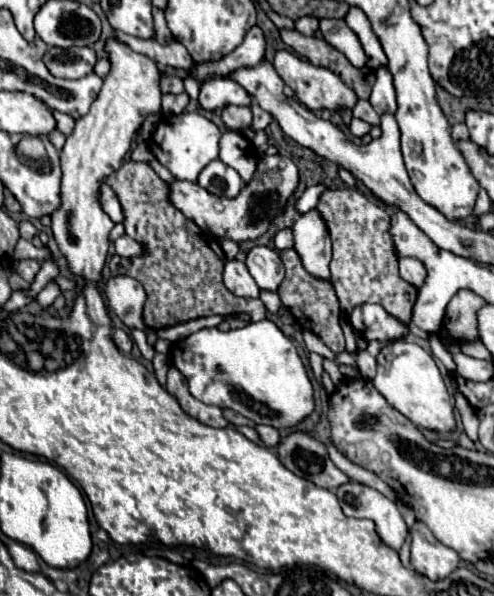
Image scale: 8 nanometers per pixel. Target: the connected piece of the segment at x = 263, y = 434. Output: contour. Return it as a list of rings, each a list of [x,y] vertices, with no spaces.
[[[257,424],[255,430],[257,430],[257,434],[259,434],[263,446],[275,448],[275,446],[279,444],[279,430],[277,430],[277,428],[269,428],[267,424]]]

